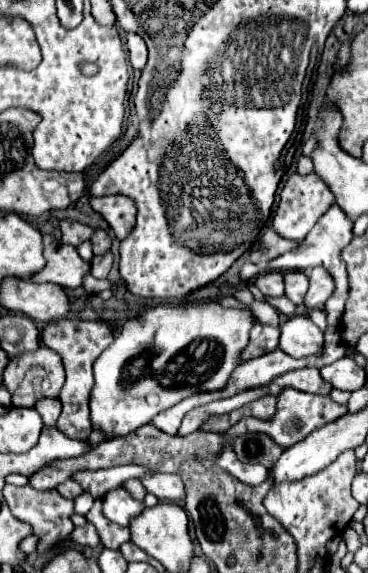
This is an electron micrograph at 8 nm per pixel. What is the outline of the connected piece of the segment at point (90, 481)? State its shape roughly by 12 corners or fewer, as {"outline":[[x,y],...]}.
{"outline":[[143,466],[75,472],[73,480],[93,498],[129,478],[143,478],[153,470]]}

